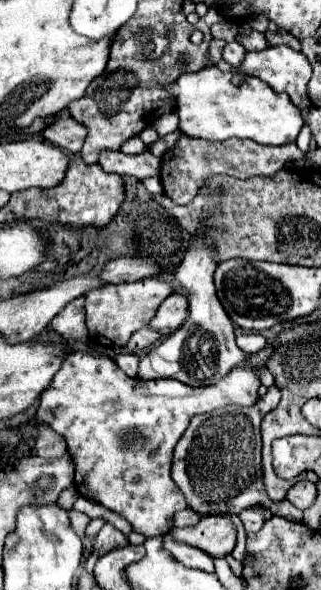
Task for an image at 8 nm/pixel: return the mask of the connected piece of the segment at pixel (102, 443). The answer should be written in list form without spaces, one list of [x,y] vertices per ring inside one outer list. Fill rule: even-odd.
[[[273,342],[235,366],[213,386],[193,388],[179,380],[129,378],[111,358],[77,350],[65,356],[59,374],[41,394],[35,420],[47,422],[67,440],[75,462],[75,490],[101,506],[115,510],[131,522],[133,530],[153,538],[171,530],[175,512],[185,510],[185,498],[171,480],[173,448],[195,414],[221,406],[253,406],[261,380],[257,372],[267,368],[273,356]],[[135,478],[139,478],[135,482]]]

